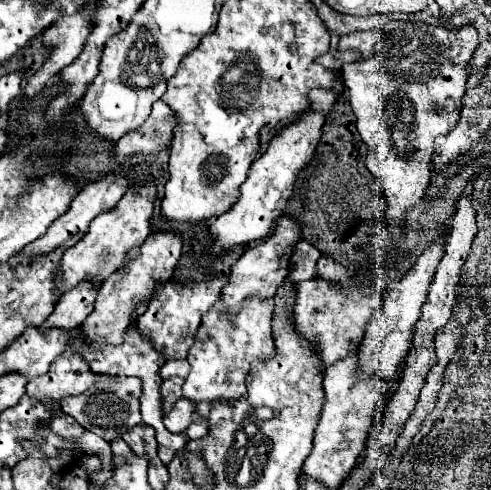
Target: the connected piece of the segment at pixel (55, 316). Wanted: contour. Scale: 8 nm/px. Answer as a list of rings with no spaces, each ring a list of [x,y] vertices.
[[[82,282],[76,288],[72,288],[70,292],[66,292],[60,302],[56,304],[54,312],[46,318],[46,322],[40,326],[40,330],[64,330],[70,332],[72,328],[76,328],[90,312],[94,306],[94,298],[96,298],[98,286],[90,284],[90,282]]]

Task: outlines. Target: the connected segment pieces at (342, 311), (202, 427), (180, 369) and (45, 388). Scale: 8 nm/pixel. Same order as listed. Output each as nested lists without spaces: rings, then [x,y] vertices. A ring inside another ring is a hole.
[[[316,278],[300,282],[296,286],[296,302],[294,302],[296,328],[302,338],[306,338],[310,344],[316,346],[320,358],[320,372],[324,372],[340,358],[350,356],[360,346],[366,332],[366,324],[372,320],[372,314],[376,314],[382,302],[384,296],[380,294],[360,296],[358,292],[346,292],[326,286],[324,280]]]
[[[190,424],[188,430],[182,432],[188,440],[196,440],[196,438],[204,438],[204,434],[208,434],[208,426],[206,424]]]
[[[167,360],[160,369],[159,374],[162,379],[167,379],[172,376],[179,376],[186,379],[190,370],[191,367],[186,360]]]
[[[72,346],[54,358],[50,370],[28,382],[26,394],[30,398],[40,398],[40,402],[58,404],[66,396],[76,396],[94,386],[102,378],[118,378],[110,374],[96,374],[90,370],[86,358]]]

